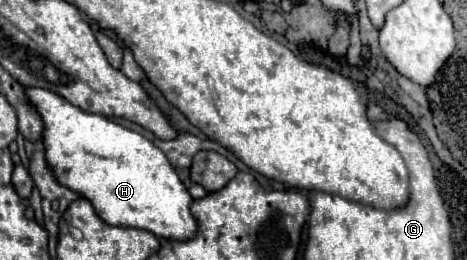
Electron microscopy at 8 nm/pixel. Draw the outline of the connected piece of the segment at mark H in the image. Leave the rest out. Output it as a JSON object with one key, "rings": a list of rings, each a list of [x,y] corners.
{"rings":[[[40,87],[26,91],[46,119],[46,159],[58,171],[58,181],[90,199],[106,223],[146,229],[156,237],[174,241],[196,237],[198,223],[190,211],[192,197],[166,155],[150,139],[112,123],[104,115],[86,113],[52,91]]]}

